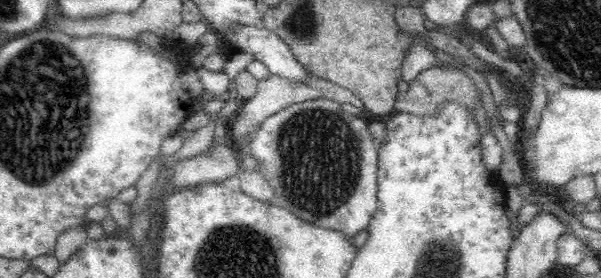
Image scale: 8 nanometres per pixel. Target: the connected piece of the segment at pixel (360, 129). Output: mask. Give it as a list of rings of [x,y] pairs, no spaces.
[[[316,98],[294,103],[266,116],[253,133],[247,151],[258,162],[259,172],[275,191],[275,203],[296,217],[327,230],[353,238],[366,230],[376,211],[378,156],[369,126],[342,109],[337,101]]]

